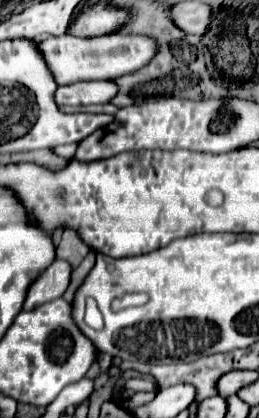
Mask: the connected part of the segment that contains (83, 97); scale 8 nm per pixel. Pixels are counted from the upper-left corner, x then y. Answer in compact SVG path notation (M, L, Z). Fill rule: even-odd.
M93 80L93 82L73 82L73 84L58 84L55 92L55 104L61 111L65 106L87 106L87 104L103 104L115 94L113 82Z

